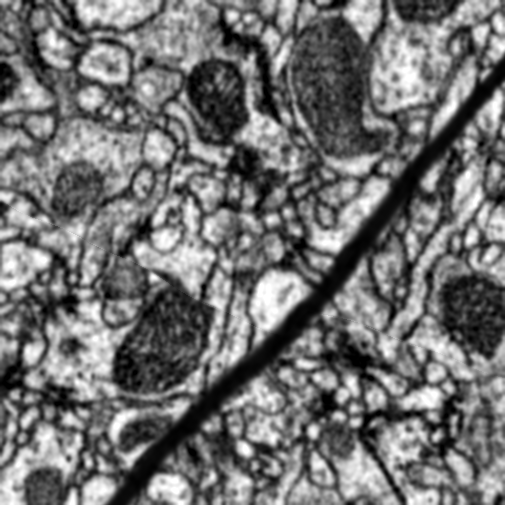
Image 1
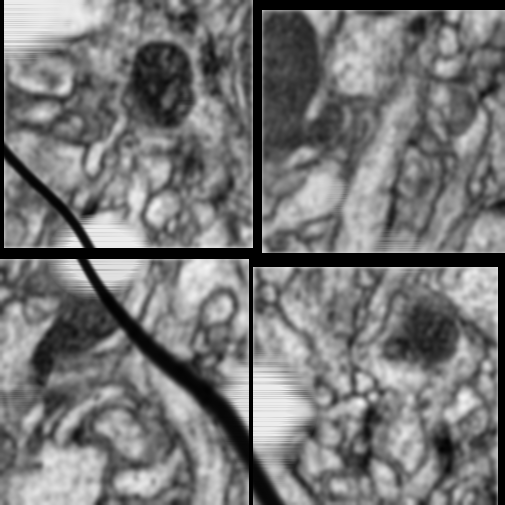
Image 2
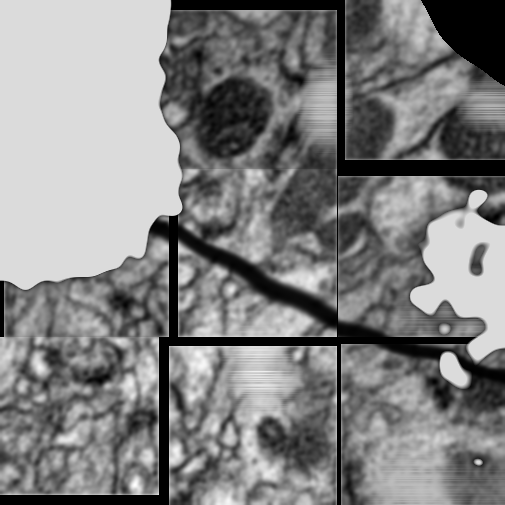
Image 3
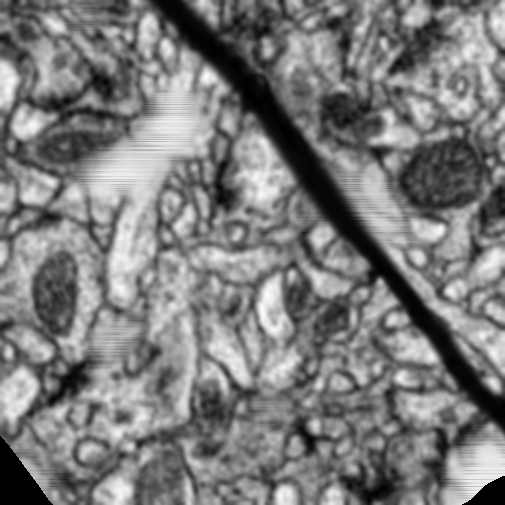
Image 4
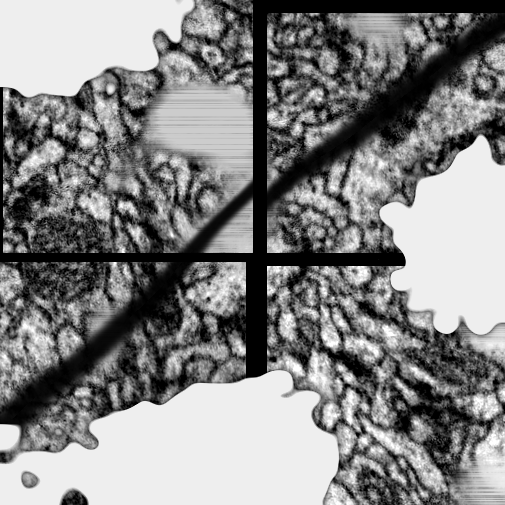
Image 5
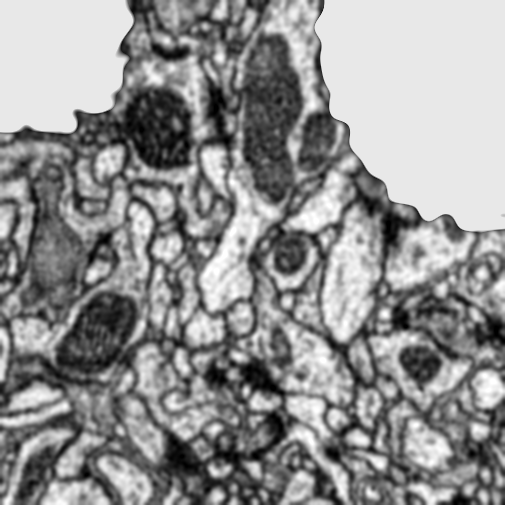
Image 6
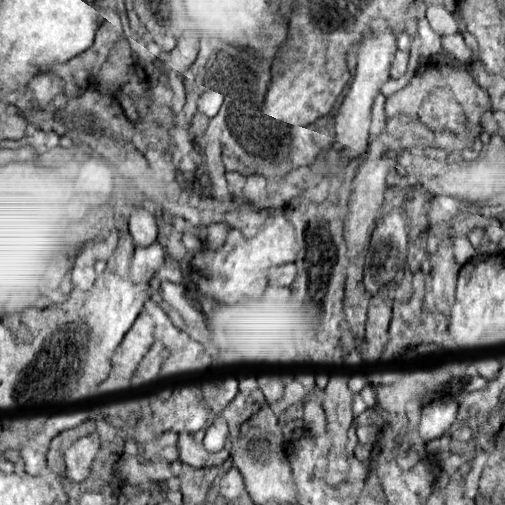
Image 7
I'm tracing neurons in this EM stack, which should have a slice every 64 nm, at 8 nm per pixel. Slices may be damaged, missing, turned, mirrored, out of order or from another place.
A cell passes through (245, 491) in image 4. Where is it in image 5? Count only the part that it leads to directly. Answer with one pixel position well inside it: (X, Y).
(414, 34)

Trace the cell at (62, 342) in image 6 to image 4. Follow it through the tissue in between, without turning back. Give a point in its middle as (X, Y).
(158, 398)

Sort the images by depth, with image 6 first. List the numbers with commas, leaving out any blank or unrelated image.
6, 3, 2, 1, 7, 5, 4

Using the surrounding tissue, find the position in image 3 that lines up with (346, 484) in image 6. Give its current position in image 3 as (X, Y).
(123, 462)

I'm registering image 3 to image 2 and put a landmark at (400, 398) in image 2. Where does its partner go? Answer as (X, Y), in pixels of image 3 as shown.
(245, 474)

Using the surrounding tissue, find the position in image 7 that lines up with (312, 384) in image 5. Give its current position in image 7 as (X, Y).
(218, 136)

